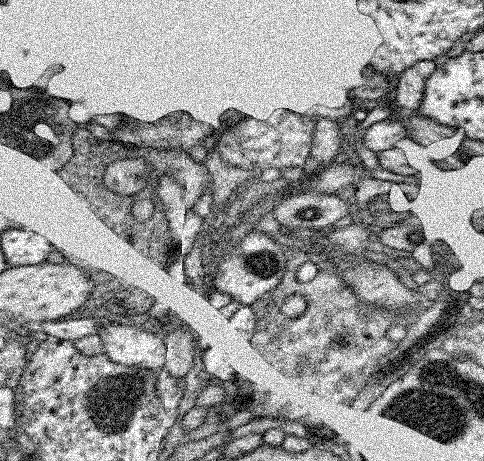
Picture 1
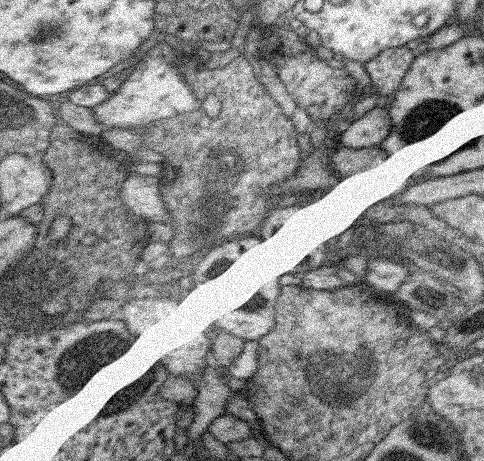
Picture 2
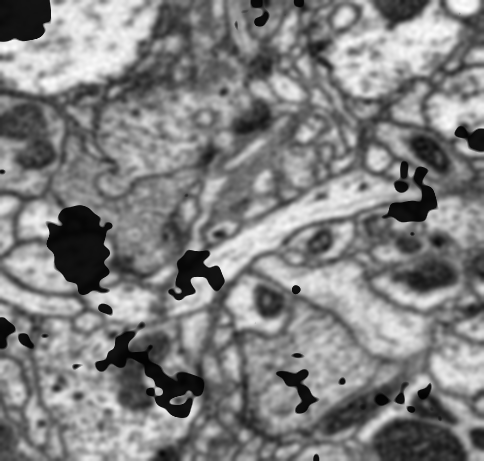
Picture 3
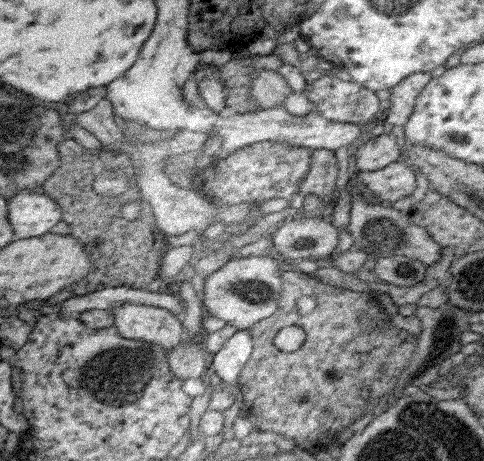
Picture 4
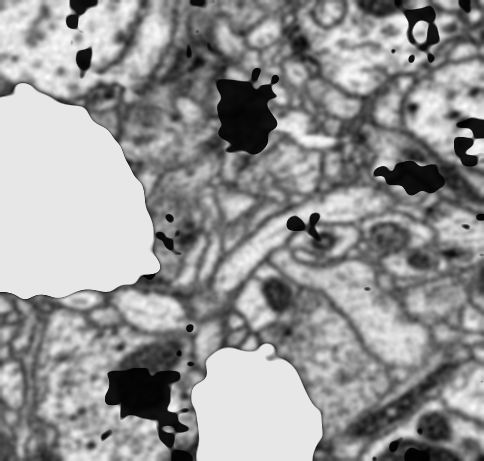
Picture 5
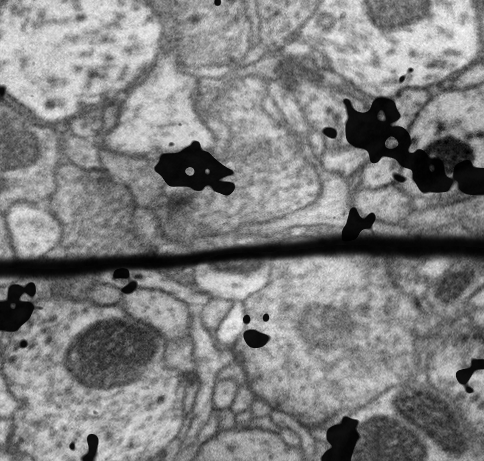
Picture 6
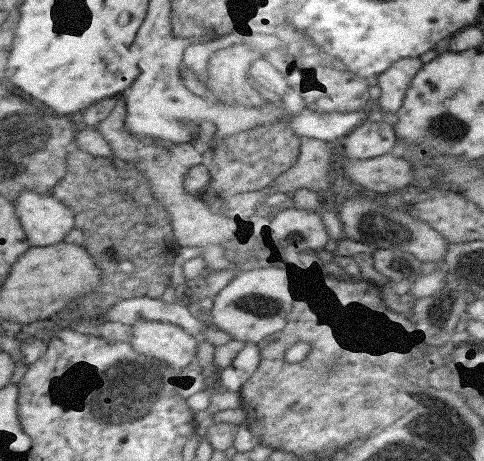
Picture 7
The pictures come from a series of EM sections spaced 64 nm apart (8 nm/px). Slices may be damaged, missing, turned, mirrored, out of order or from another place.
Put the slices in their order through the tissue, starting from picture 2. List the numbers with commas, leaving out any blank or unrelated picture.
2, 6, 7, 4, 1, 5, 3

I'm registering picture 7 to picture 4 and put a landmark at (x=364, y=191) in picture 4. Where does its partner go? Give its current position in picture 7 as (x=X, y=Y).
(x=355, y=182)

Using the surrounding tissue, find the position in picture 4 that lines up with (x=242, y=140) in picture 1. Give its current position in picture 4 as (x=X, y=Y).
(x=236, y=172)

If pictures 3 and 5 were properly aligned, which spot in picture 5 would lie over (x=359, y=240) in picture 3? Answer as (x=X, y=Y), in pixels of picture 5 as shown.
(x=366, y=245)

